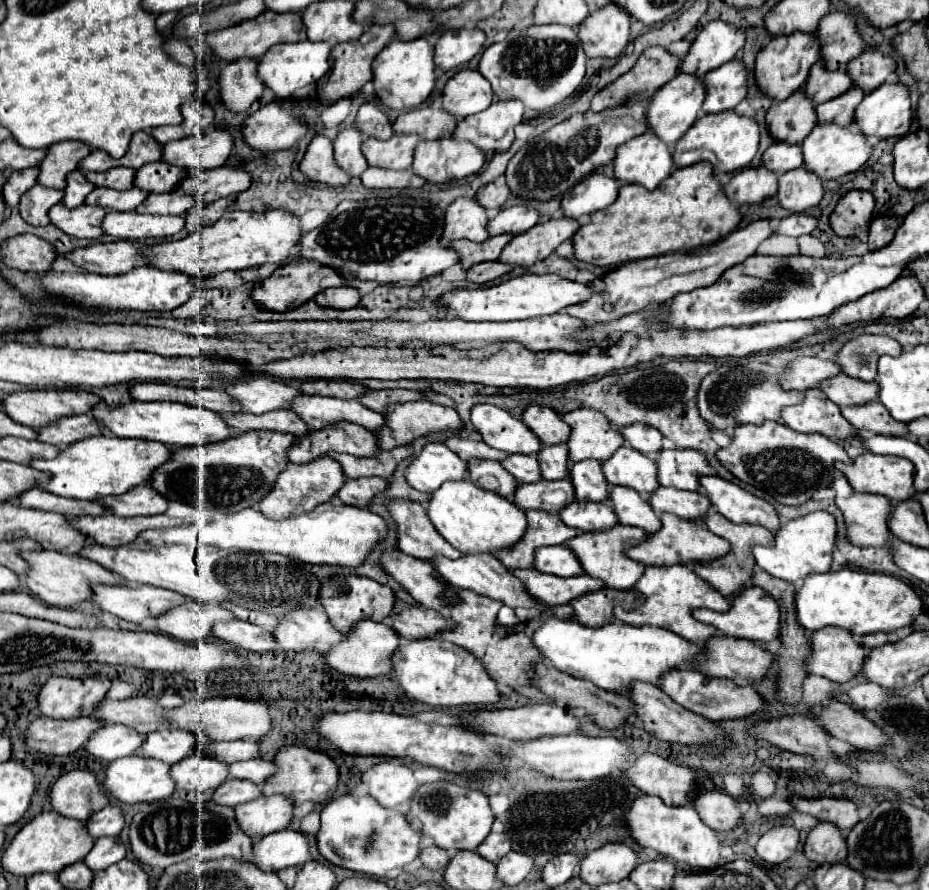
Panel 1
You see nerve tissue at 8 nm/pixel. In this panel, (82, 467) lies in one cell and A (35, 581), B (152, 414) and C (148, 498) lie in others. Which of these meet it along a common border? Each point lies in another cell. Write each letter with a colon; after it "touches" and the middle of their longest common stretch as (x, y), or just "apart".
A: apart
B: touches (140, 438)
C: touches (125, 492)

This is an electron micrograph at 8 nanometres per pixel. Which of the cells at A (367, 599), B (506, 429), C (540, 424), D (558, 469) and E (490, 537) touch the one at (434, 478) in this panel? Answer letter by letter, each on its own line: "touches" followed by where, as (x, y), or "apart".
A: apart
B: apart
C: apart
D: apart
E: touches (448, 480)

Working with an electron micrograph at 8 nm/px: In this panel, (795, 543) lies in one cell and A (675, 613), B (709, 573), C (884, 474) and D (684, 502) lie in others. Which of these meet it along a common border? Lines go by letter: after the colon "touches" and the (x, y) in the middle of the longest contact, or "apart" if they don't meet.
A: apart
B: touches (762, 545)
C: apart
D: apart

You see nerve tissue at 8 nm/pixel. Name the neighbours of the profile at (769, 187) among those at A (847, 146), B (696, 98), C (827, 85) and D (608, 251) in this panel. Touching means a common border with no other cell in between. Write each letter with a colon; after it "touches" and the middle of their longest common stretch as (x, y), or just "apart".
A: apart
B: apart
C: apart
D: touches (729, 199)

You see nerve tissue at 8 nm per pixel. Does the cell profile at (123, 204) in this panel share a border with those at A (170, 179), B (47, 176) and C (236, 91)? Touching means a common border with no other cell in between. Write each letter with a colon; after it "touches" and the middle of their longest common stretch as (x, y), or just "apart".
A: touches (141, 188)
B: apart
C: apart

